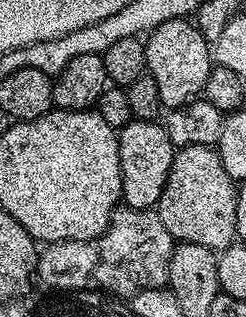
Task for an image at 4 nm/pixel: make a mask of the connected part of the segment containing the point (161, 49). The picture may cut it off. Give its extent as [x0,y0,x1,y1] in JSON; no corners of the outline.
[144,17,212,110]

